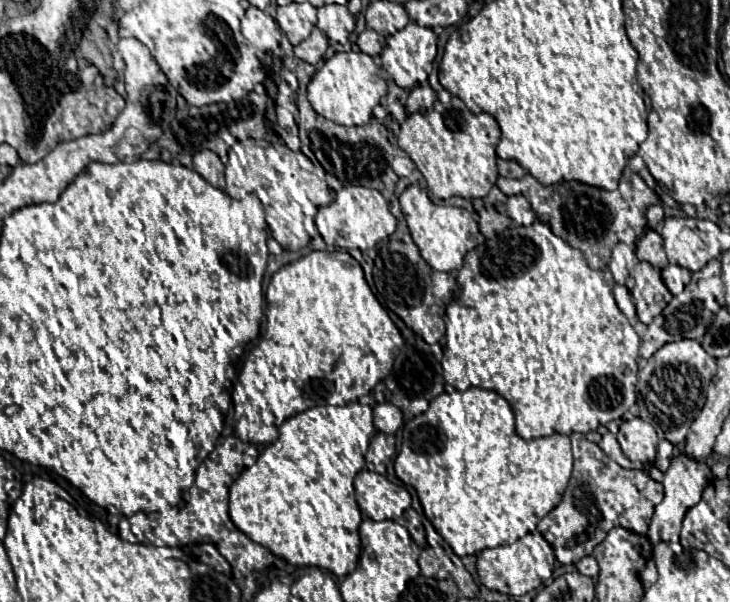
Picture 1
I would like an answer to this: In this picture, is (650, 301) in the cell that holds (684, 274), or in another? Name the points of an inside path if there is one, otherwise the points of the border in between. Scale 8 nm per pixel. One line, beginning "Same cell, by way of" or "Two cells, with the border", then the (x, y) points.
Two cells, with the border (662, 279), (666, 287), (669, 289), (670, 293), (672, 293), (672, 295), (674, 296)

